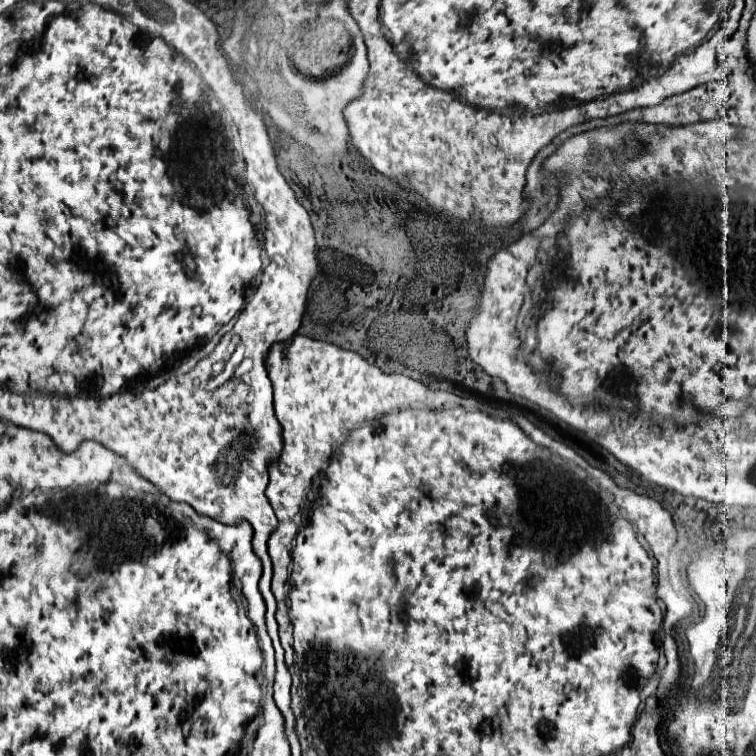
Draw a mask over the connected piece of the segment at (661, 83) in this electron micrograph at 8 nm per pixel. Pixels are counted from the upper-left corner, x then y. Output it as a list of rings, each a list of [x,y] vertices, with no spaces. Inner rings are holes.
[[[740,2],[738,4],[732,4],[730,10],[726,10],[726,12],[730,12],[730,16],[722,20],[722,26],[716,30],[716,34],[710,40],[702,42],[698,48],[690,50],[688,54],[678,56],[676,62],[672,64],[672,68],[668,68],[668,72],[664,72],[662,76],[652,78],[652,80],[644,80],[644,84],[640,84],[640,106],[654,106],[654,104],[662,102],[664,98],[668,98],[672,94],[686,92],[686,90],[690,90],[690,88],[694,88],[698,84],[706,84],[710,80],[722,80],[722,78],[726,78],[726,72],[724,72],[724,68],[722,68],[720,60],[718,60],[718,48],[720,48],[720,44],[726,38],[730,38],[736,32],[740,10],[742,10],[742,4]]]

